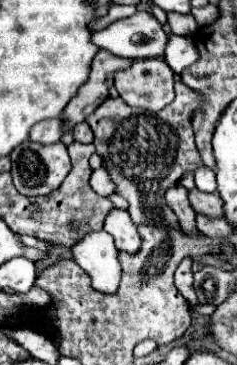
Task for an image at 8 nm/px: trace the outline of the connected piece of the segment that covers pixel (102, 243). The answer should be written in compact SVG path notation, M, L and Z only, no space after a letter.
M106 231L88 233L74 247L74 261L88 273L92 289L100 293L116 293L120 283L118 249Z

